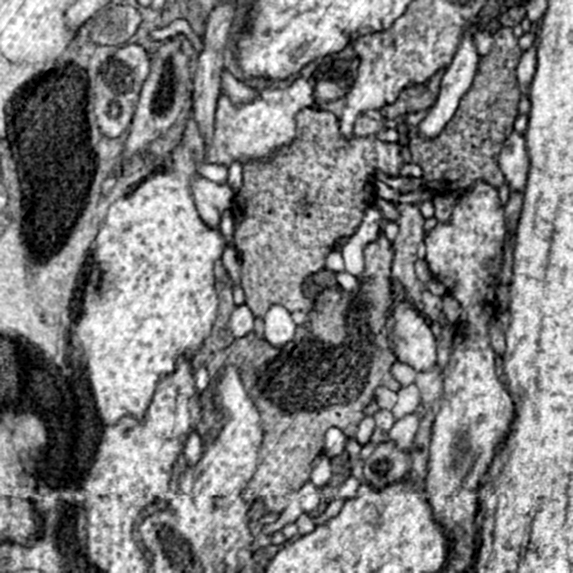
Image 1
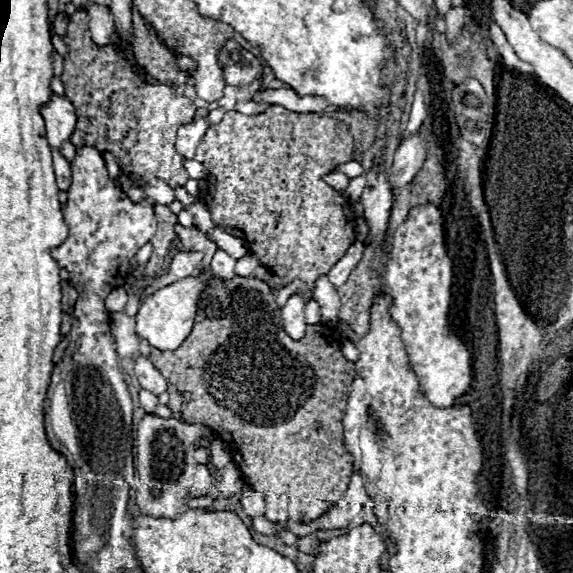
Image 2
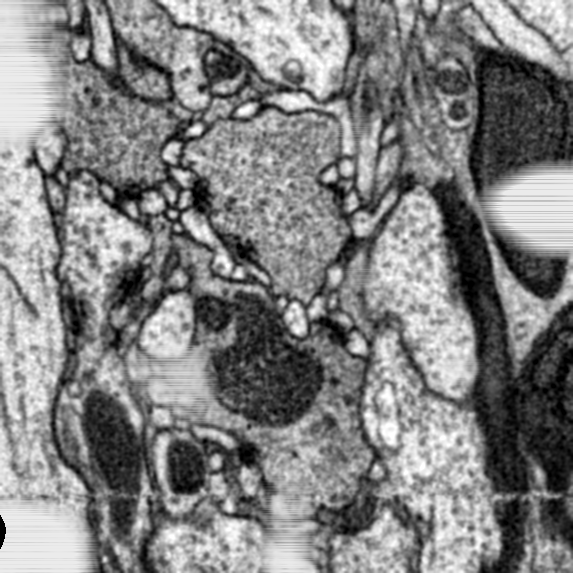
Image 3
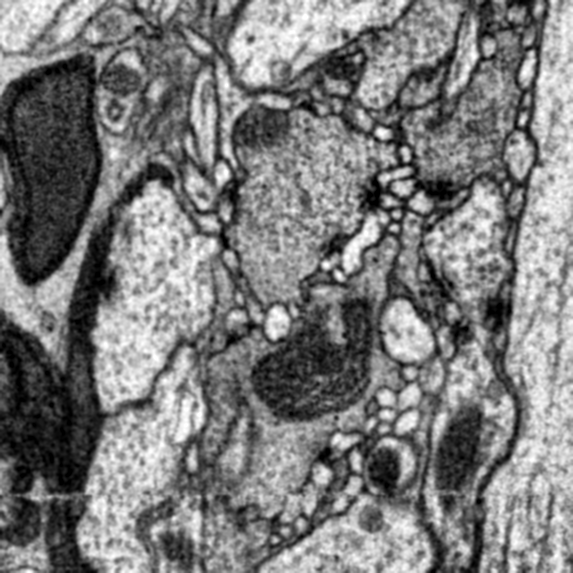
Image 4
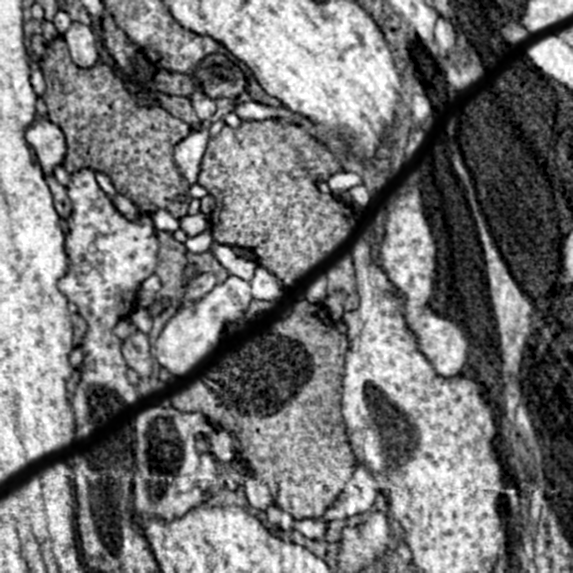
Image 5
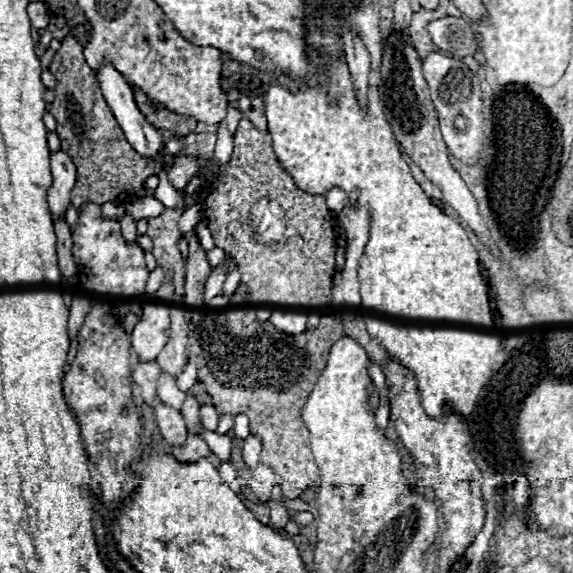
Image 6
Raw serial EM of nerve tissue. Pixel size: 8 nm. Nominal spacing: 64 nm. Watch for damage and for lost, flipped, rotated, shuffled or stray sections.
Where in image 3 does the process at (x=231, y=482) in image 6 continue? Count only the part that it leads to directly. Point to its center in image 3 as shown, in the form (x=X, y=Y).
(x=219, y=490)

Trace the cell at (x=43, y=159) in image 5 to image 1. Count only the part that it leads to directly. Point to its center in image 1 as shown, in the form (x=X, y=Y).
(x=513, y=160)

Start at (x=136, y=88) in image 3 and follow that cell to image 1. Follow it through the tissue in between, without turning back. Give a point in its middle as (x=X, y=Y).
(x=416, y=98)

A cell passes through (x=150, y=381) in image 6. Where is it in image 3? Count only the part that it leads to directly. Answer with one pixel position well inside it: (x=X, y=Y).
(x=138, y=363)

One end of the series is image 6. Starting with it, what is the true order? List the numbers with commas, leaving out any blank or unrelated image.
6, 1, 4, 3, 2, 5

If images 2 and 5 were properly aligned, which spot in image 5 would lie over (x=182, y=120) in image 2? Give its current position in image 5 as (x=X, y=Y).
(x=177, y=141)

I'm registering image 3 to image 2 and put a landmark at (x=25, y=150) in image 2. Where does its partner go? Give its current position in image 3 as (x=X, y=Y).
(x=14, y=173)

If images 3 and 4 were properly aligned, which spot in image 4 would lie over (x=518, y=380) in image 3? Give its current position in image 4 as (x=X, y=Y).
(x=54, y=380)

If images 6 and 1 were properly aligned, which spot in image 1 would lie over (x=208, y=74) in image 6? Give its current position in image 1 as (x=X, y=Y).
(x=364, y=63)

